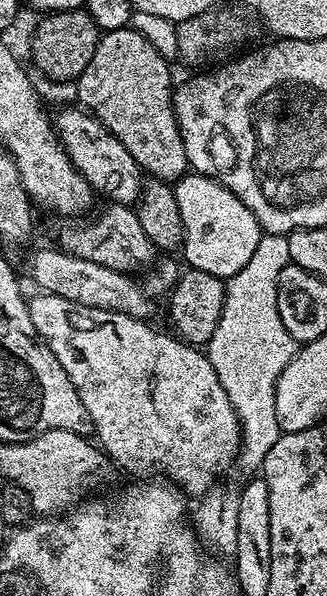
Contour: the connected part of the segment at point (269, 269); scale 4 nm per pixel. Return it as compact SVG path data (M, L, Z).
M263 232L260 243L256 243L256 251L252 259L248 259L246 266L240 267L240 271L236 271L236 275L232 275L225 282L223 310L220 311L216 331L213 332L209 344L204 349L220 379L220 387L224 387L242 423L242 446L232 462L232 470L234 469L235 475L242 477L241 479L253 478L261 470L264 455L272 451L272 443L276 443L280 435L276 423L276 383L284 367L288 367L288 363L296 356L300 348L299 342L294 340L288 327L284 327L280 319L280 311L276 307L276 287L280 279L280 271L284 271L284 267L289 264L291 260L288 255L287 234Z

